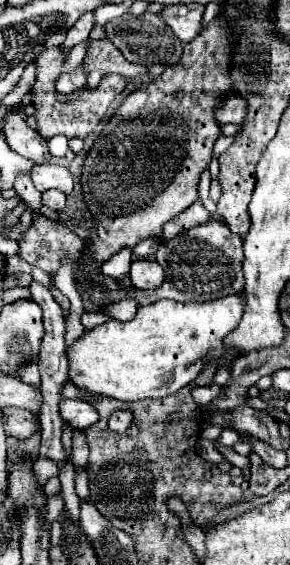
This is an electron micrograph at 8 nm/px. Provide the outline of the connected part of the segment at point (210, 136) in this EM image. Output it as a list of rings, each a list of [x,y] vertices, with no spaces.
[[[219,19],[211,21],[205,31],[183,47],[179,65],[167,67],[161,77],[143,83],[139,89],[127,95],[111,115],[105,129],[99,133],[81,171],[81,191],[91,213],[91,235],[87,237],[87,247],[83,249],[83,257],[79,261],[83,275],[95,275],[101,265],[111,259],[111,255],[125,247],[133,249],[137,243],[149,237],[163,241],[161,229],[165,221],[171,221],[177,217],[177,213],[183,213],[199,199],[199,175],[209,167],[211,161],[205,161],[205,157],[211,159],[213,143],[219,137],[219,125],[213,115],[217,105],[221,105],[225,91],[231,89],[229,45],[231,35],[225,29],[225,23]]]

